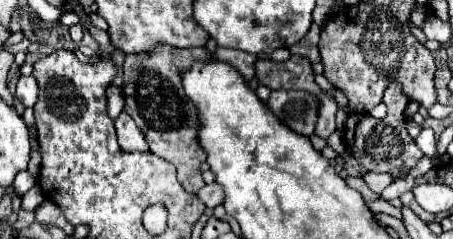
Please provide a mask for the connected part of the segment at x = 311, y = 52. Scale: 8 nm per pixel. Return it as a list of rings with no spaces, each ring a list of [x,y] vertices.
[[[313,23],[311,29],[309,29],[309,33],[307,33],[299,43],[295,43],[293,47],[289,47],[289,51],[291,51],[293,55],[299,53],[299,55],[307,57],[311,63],[319,63],[319,61],[321,61],[321,57],[319,57],[319,49],[317,49],[319,33],[321,33],[321,27]]]

